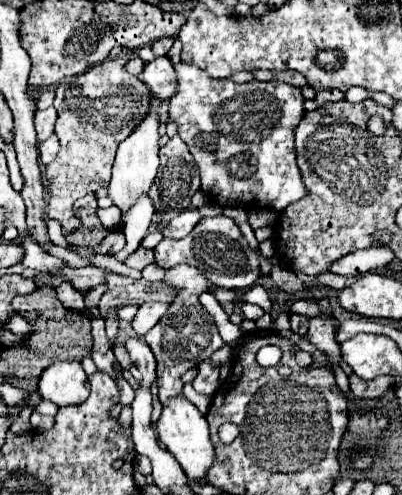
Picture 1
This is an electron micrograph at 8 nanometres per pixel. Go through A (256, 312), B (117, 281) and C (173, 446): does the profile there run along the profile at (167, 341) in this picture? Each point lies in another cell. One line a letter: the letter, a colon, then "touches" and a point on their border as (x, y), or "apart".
A: apart
B: touches (175, 296)
C: touches (172, 398)

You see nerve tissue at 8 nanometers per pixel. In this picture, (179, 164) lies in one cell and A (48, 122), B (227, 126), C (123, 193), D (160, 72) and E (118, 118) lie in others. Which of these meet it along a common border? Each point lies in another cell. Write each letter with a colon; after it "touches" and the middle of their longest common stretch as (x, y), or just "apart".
A: apart
B: touches (192, 157)
C: touches (159, 163)
D: apart
E: apart

